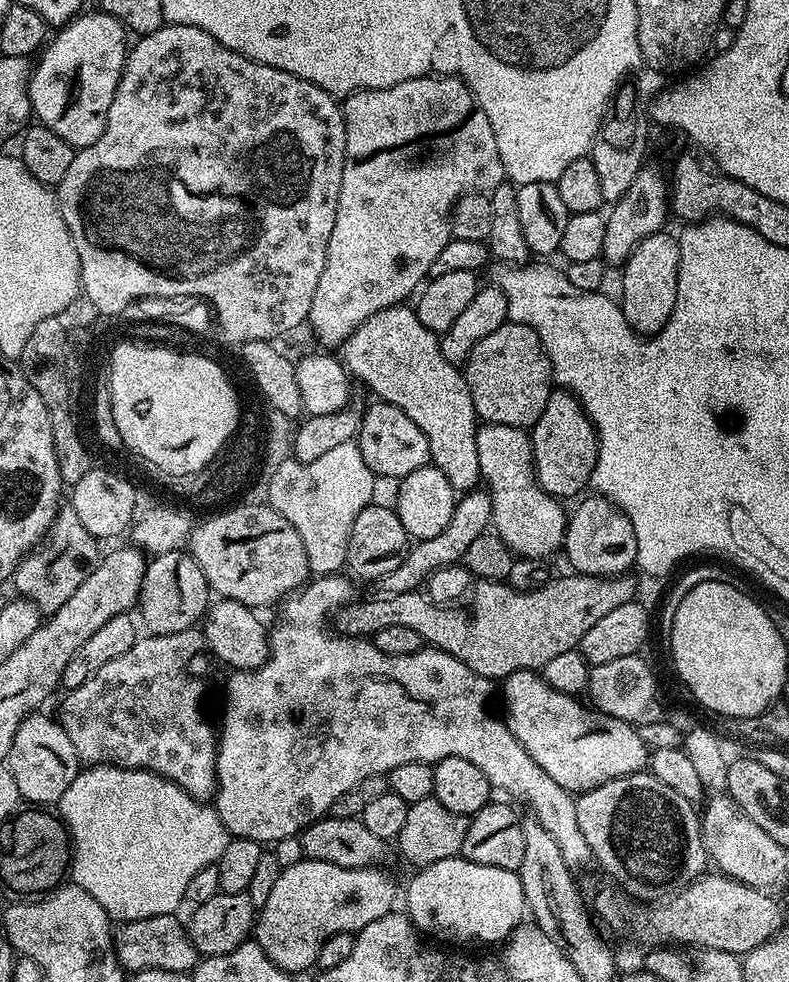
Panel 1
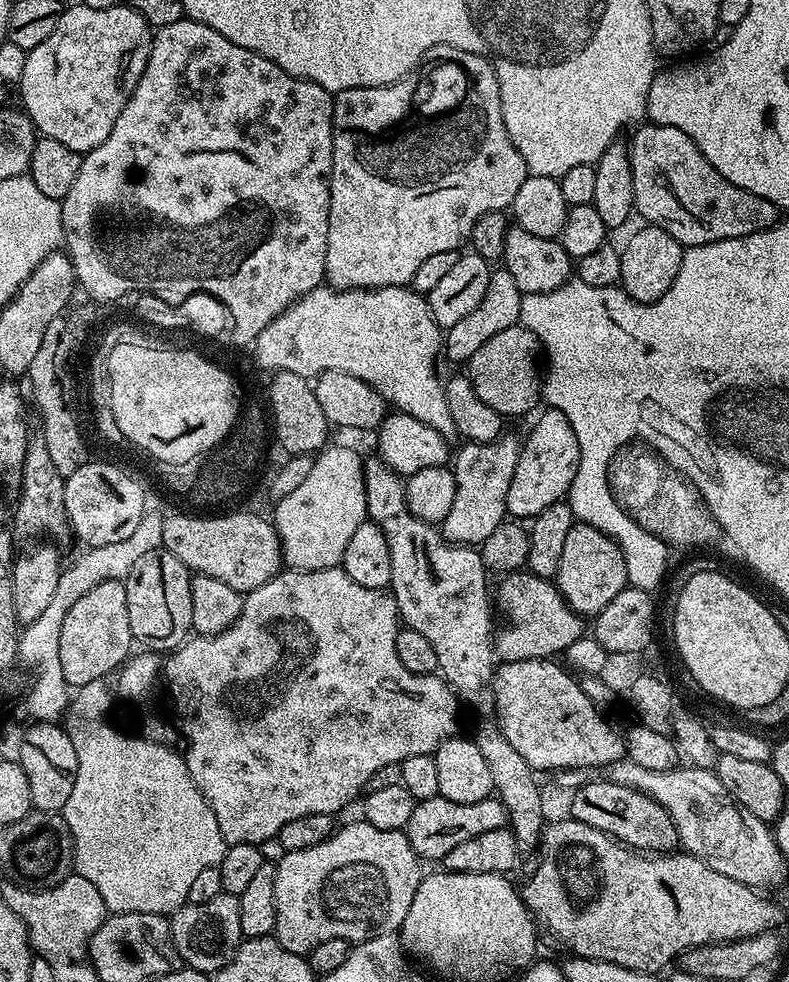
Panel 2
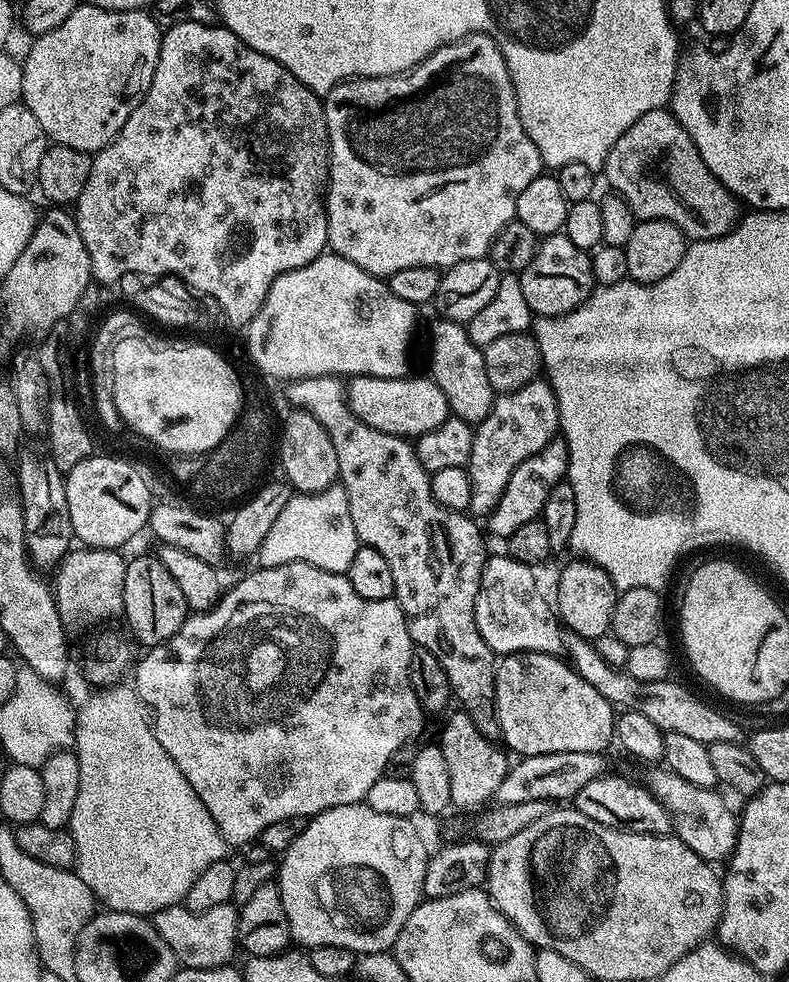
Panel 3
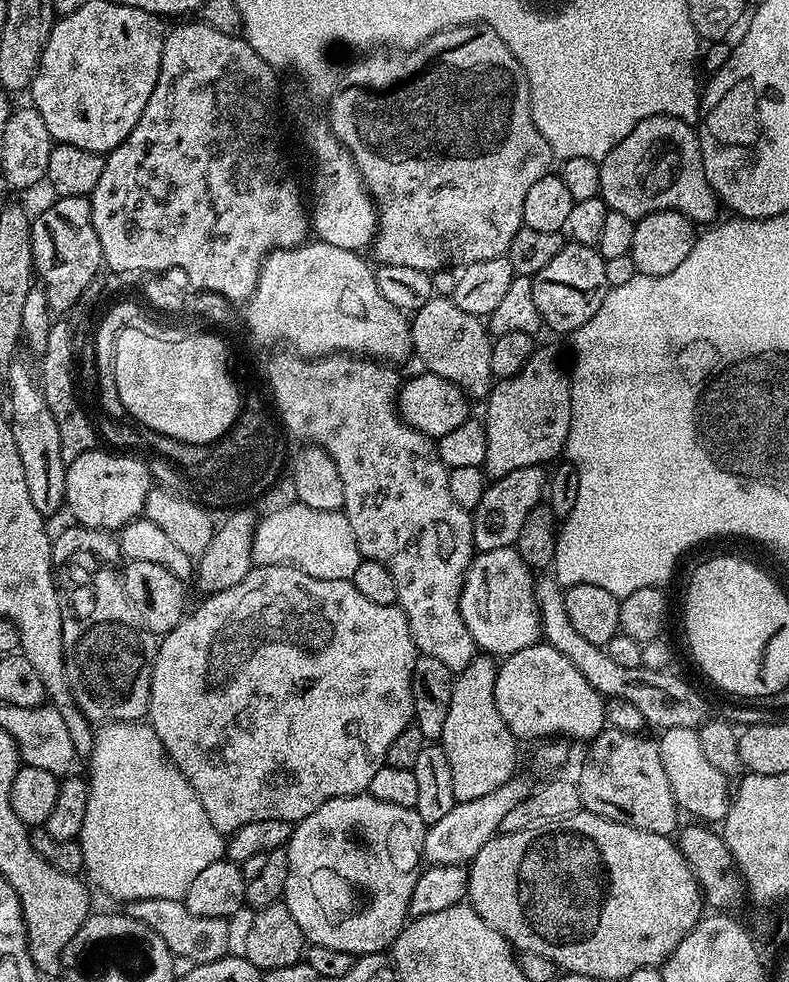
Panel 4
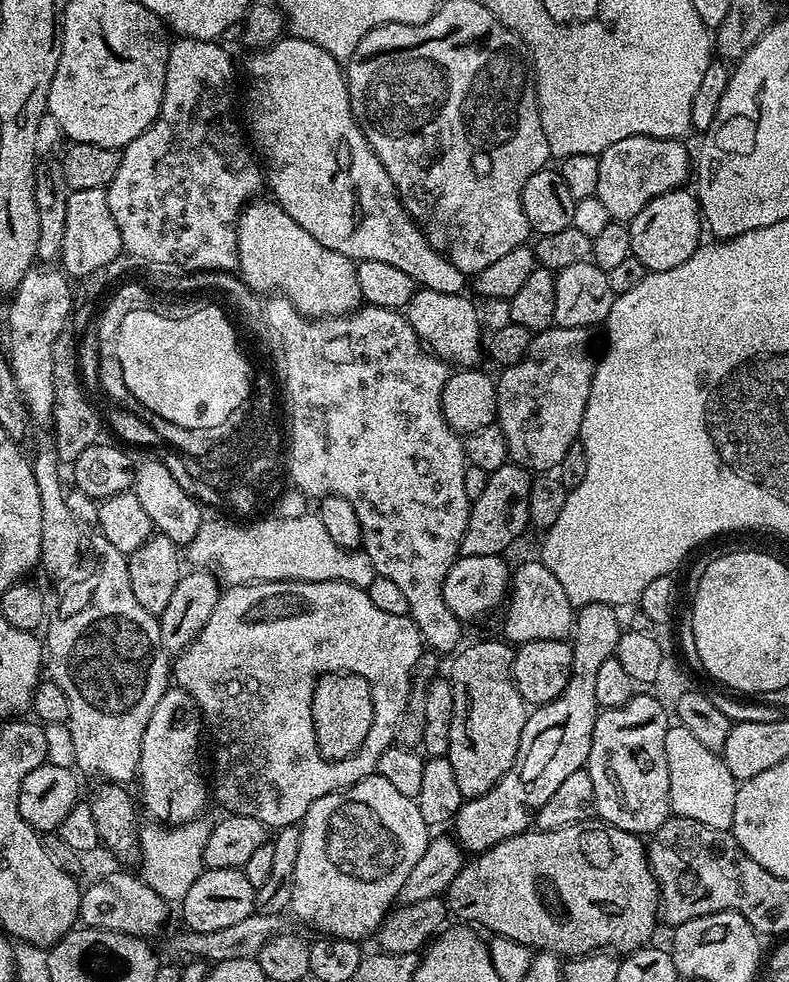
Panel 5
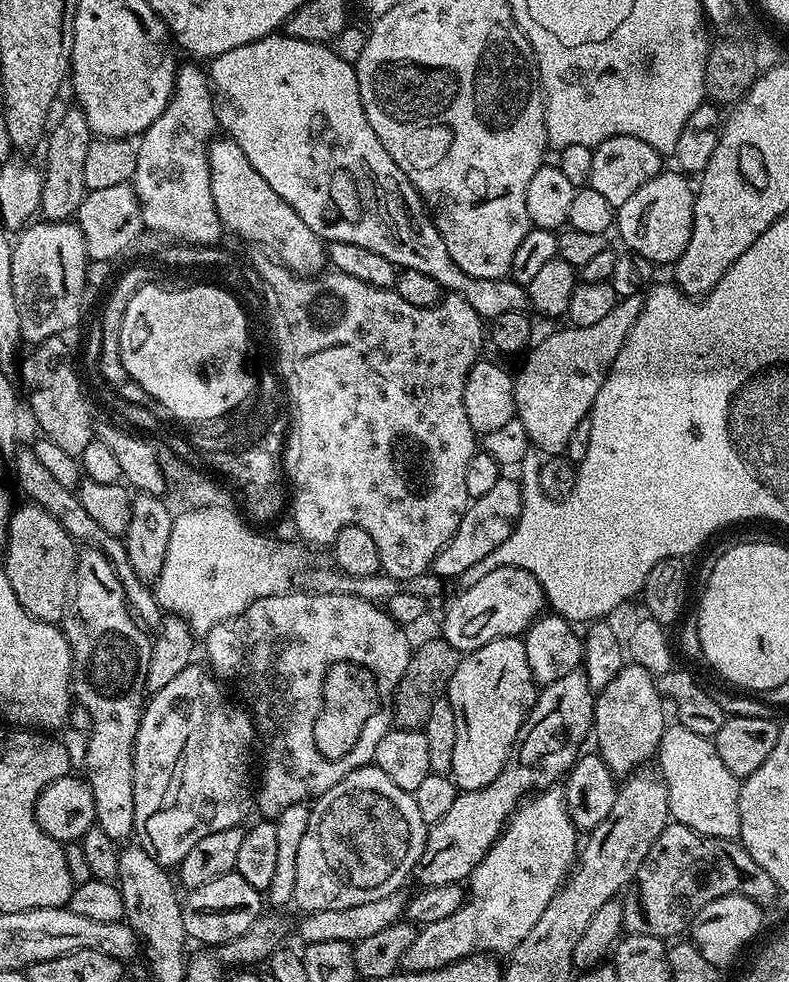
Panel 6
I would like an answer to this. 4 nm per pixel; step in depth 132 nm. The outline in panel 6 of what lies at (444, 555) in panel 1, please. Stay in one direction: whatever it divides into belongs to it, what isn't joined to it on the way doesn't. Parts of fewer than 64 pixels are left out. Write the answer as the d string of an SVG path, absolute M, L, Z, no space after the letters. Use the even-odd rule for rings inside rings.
M643 295L621 296L610 314L594 322L594 326L560 328L523 357L524 365L514 376L514 402L516 419L526 426L533 449L541 448L548 456L567 453L570 433L578 422L589 419L594 398L598 398L598 390L602 390L602 382L608 377L614 358L618 358L618 350L622 350L643 304Z

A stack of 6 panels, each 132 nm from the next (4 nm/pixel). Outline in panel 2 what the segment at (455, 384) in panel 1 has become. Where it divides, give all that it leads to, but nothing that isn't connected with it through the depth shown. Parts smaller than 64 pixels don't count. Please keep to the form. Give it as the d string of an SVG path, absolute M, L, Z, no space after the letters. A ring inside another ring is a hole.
M321 286L307 292L301 300L289 308L262 334L258 334L254 355L264 368L272 368L273 373L289 372L309 378L320 376L330 370L342 370L342 374L354 374L362 378L397 412L405 412L426 426L434 426L438 434L445 438L457 435L454 418L450 416L450 405L446 402L444 380L436 377L436 355L442 352L442 330L430 314L427 299L411 287L369 288L367 290L337 290L331 286Z

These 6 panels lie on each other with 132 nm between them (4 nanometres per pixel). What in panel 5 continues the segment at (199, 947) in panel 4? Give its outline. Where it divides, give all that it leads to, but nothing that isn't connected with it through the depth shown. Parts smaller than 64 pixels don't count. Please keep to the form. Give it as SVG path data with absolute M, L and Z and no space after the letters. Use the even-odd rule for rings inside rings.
M112 872L81 891L79 923L85 928L101 928L127 936L148 938L151 932L163 930L168 920L168 908L169 901L162 899L139 875Z

